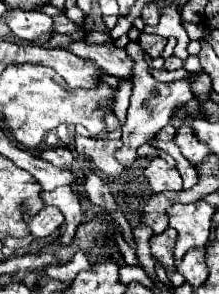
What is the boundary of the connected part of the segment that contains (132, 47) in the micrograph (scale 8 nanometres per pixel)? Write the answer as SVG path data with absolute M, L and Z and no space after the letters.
M129 42L125 48L127 56L135 62L133 70L131 70L131 84L133 84L133 94L131 94L131 106L129 106L129 114L127 114L127 122L123 126L123 146L115 152L115 158L119 164L123 164L123 168L129 168L135 158L137 158L137 148L141 144L147 144L151 138L155 138L155 134L169 122L171 112L175 106L179 104L187 104L193 98L191 92L191 82L189 80L177 80L177 82L157 82L149 70L145 68L145 60L143 60L143 50L137 42Z

